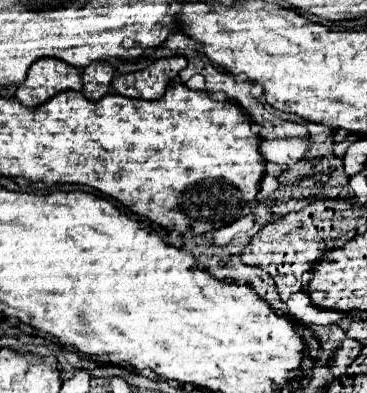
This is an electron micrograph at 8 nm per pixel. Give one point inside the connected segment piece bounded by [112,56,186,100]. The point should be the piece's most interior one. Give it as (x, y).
(149, 84)

